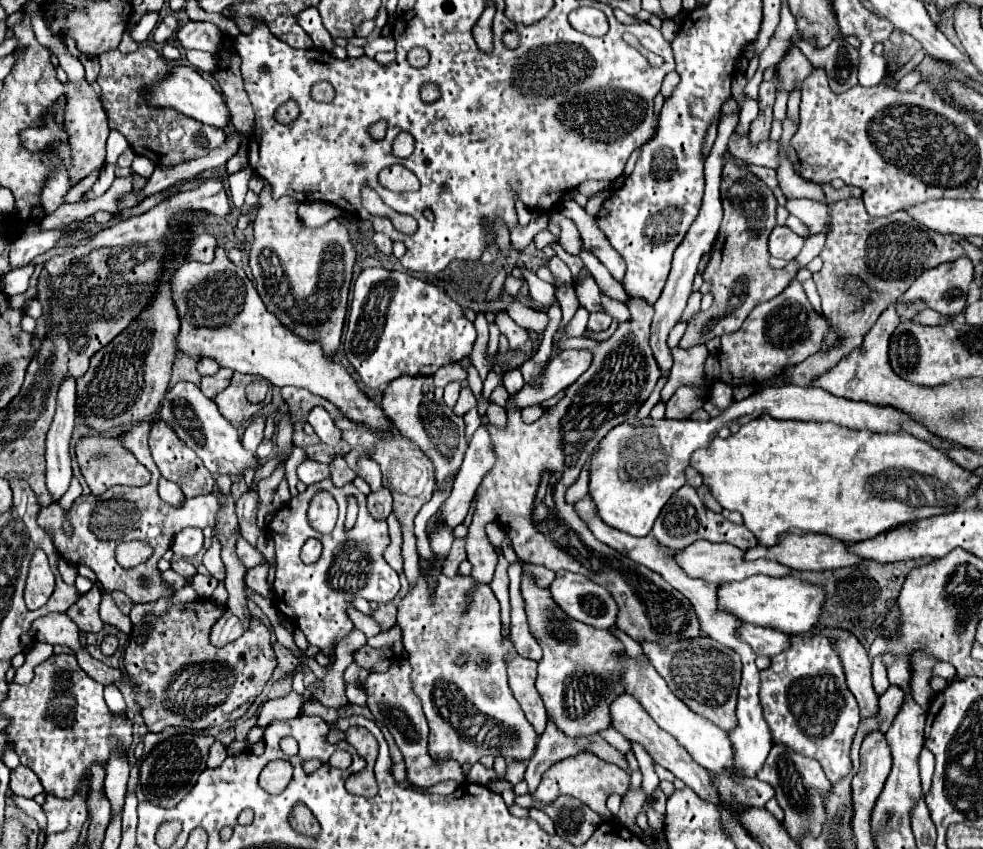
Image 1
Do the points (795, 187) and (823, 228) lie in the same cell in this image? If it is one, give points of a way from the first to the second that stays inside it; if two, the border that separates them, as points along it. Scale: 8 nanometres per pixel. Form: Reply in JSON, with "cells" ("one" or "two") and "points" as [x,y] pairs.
{"cells":"two","points":[[787,199],[807,198],[810,200],[815,200],[816,202],[821,202],[822,204],[826,205]]}

